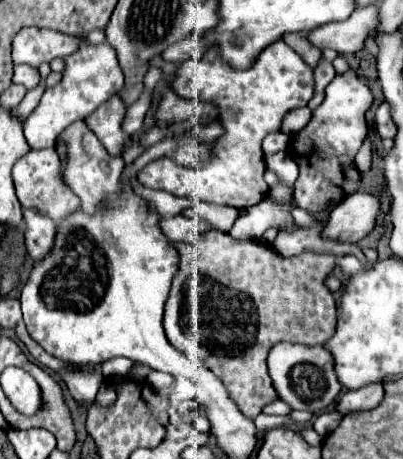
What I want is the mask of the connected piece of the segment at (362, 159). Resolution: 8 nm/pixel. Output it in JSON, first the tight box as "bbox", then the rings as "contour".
{"bbox":[355,141,371,173],"contour":[[[365,141],[363,147],[359,149],[359,153],[357,153],[357,157],[355,157],[355,165],[357,165],[357,169],[359,169],[361,173],[369,171],[369,167],[371,167],[371,143],[369,143],[369,141]]]}

